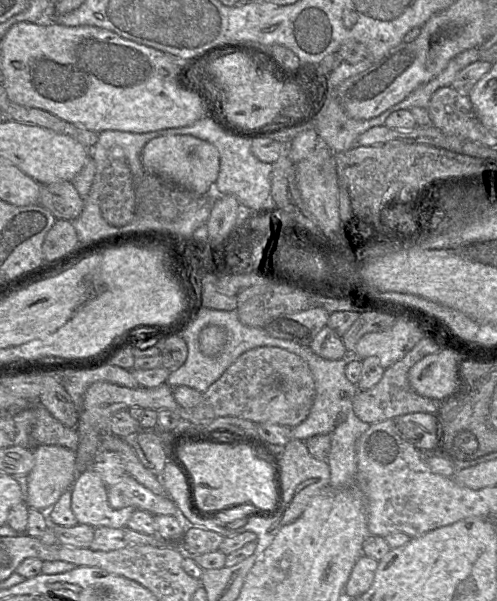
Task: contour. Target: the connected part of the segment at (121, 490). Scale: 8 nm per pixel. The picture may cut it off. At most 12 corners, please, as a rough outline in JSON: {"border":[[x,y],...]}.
{"border":[[129,474],[107,487],[113,509],[134,506],[179,516],[168,495],[155,494]]}

